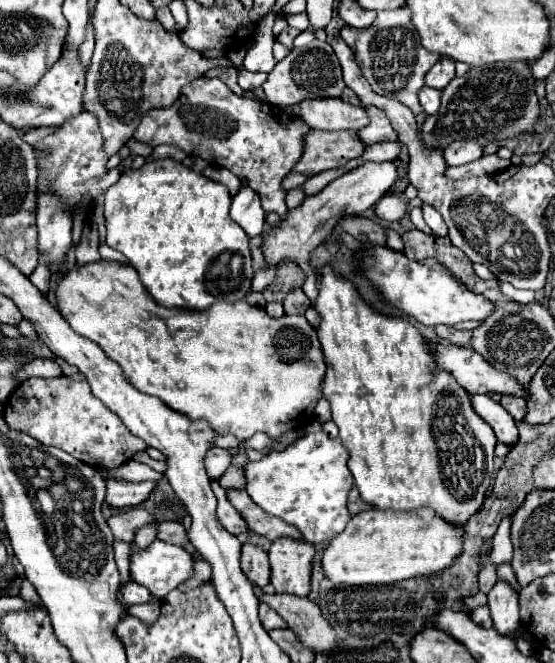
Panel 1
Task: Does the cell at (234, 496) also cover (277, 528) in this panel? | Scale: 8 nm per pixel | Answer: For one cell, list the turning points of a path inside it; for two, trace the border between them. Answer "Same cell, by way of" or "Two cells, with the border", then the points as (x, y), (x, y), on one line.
Same cell, by way of (256, 515)

